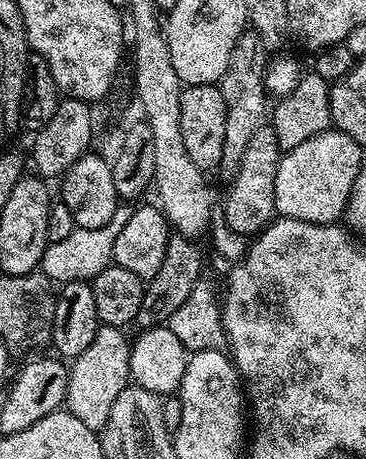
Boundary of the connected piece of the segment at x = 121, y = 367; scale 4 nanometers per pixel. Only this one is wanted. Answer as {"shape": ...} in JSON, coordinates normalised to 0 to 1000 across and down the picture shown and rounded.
{"shape":[[[273,710],[265,734],[254,734],[243,749],[243,760],[232,760],[232,769],[221,769],[189,791],[180,893],[262,943],[279,941],[281,928],[298,917],[309,874],[320,874],[331,847],[352,841],[358,747],[336,730],[344,728],[322,712]]]}

